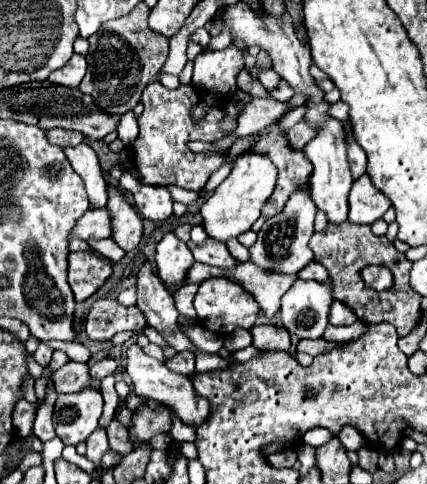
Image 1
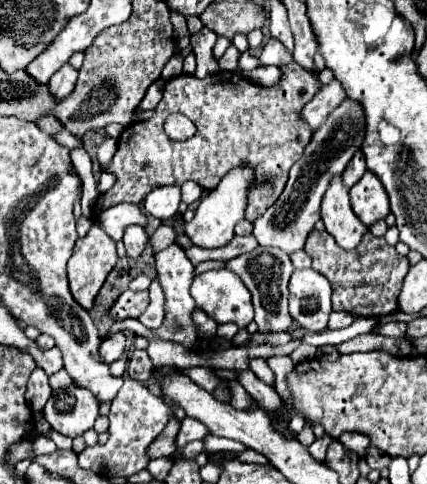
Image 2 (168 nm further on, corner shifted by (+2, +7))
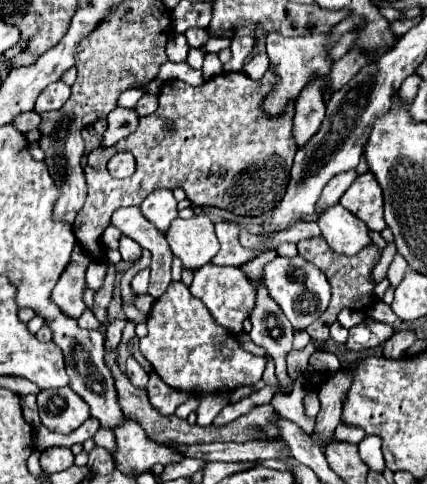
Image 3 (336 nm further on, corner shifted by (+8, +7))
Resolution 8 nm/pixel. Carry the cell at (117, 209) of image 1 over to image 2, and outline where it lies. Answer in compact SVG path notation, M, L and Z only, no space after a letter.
M130 225L130 227L126 229L122 241L124 241L124 245L126 245L128 257L138 257L138 255L144 251L146 243L148 243L148 235L146 235L146 231L144 231L142 227Z

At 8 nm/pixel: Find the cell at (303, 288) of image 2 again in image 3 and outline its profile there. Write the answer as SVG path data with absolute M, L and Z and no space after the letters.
M276 257L272 263L264 267L266 275L266 285L270 287L270 295L276 299L276 303L282 307L284 315L292 323L294 329L306 329L310 323L314 323L328 307L330 301L330 285L324 277L324 273L308 263L302 257L286 259L286 257Z

